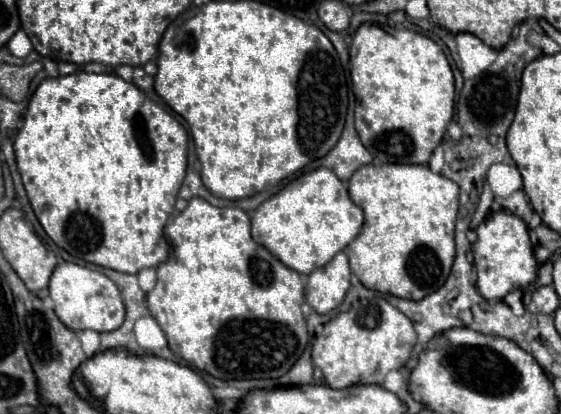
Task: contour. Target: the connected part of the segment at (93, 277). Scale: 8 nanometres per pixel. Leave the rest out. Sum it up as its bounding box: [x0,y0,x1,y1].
[50,262,124,332]

